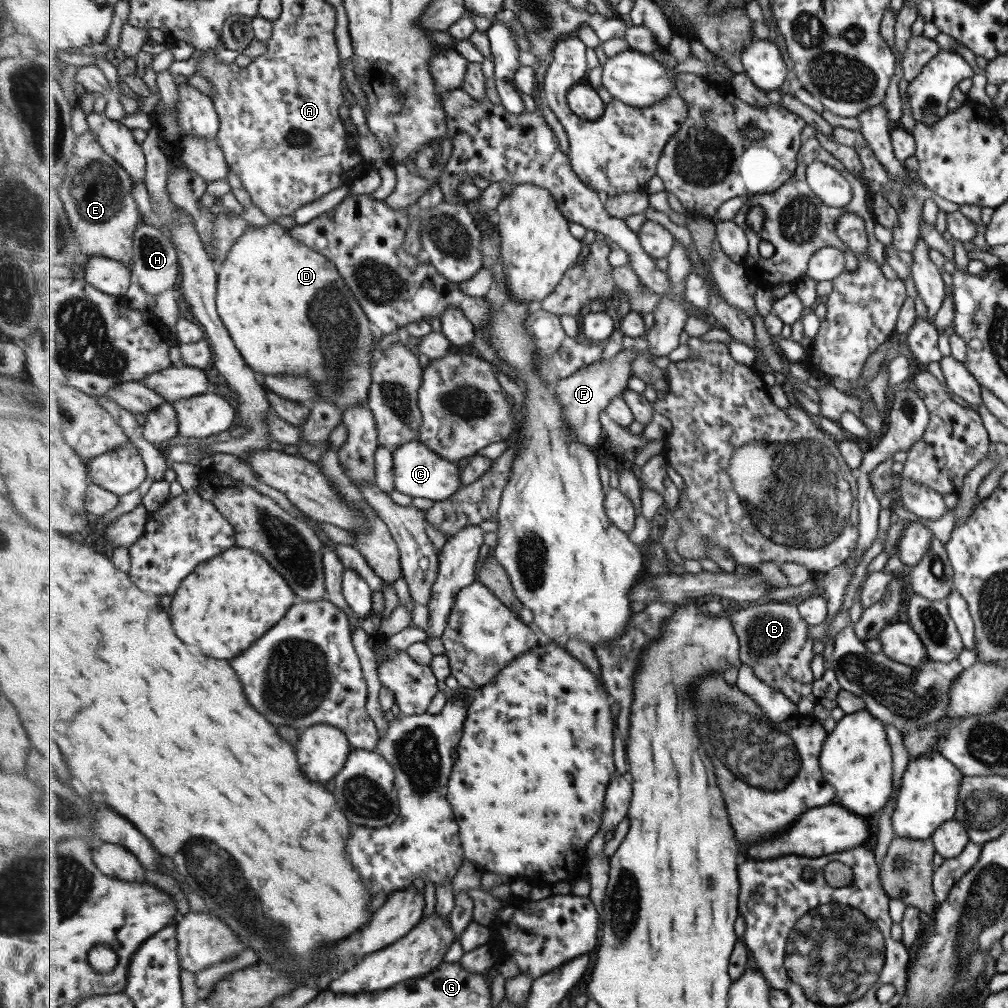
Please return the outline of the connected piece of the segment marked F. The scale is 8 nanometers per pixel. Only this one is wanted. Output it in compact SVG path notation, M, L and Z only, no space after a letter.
M623 349L610 361L603 358L574 372L569 378L558 380L553 387L556 397L566 410L565 422L571 430L571 440L583 443L585 446L596 448L598 444L606 442L606 437L601 422L602 412L611 404L611 401L627 389L629 378L633 374L633 361L638 357L633 349Z

